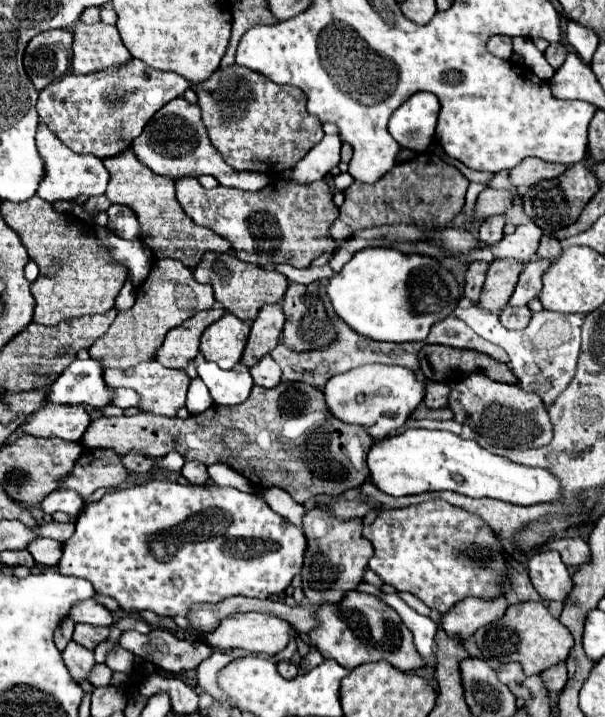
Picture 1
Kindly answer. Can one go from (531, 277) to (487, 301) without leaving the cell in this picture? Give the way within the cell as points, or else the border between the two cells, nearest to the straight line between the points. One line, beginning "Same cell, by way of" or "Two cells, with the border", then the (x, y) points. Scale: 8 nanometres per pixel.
Two cells, with the border (508, 304), (509, 299), (511, 298), (513, 291), (515, 290), (518, 278), (522, 273), (522, 262)

